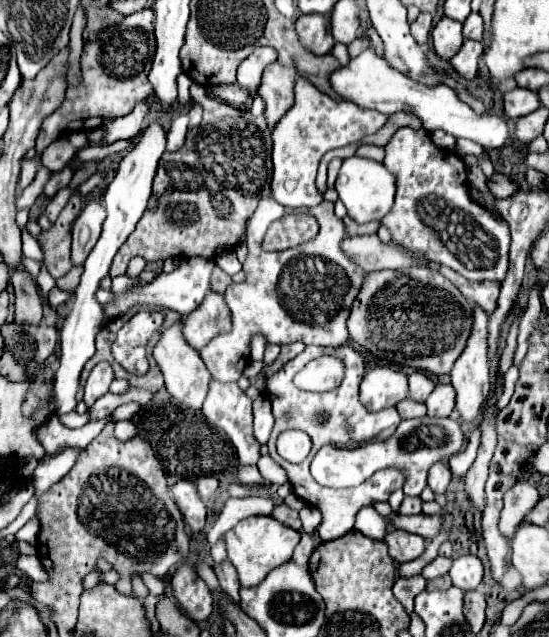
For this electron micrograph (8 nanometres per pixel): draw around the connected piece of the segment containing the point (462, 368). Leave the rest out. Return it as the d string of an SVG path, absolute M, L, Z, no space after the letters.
M475 308L475 324L471 330L471 336L467 340L467 346L463 354L457 358L453 370L451 370L451 386L457 392L457 410L463 424L473 424L481 408L485 404L485 398L491 394L491 376L489 376L489 362L487 362L487 314L481 308Z

